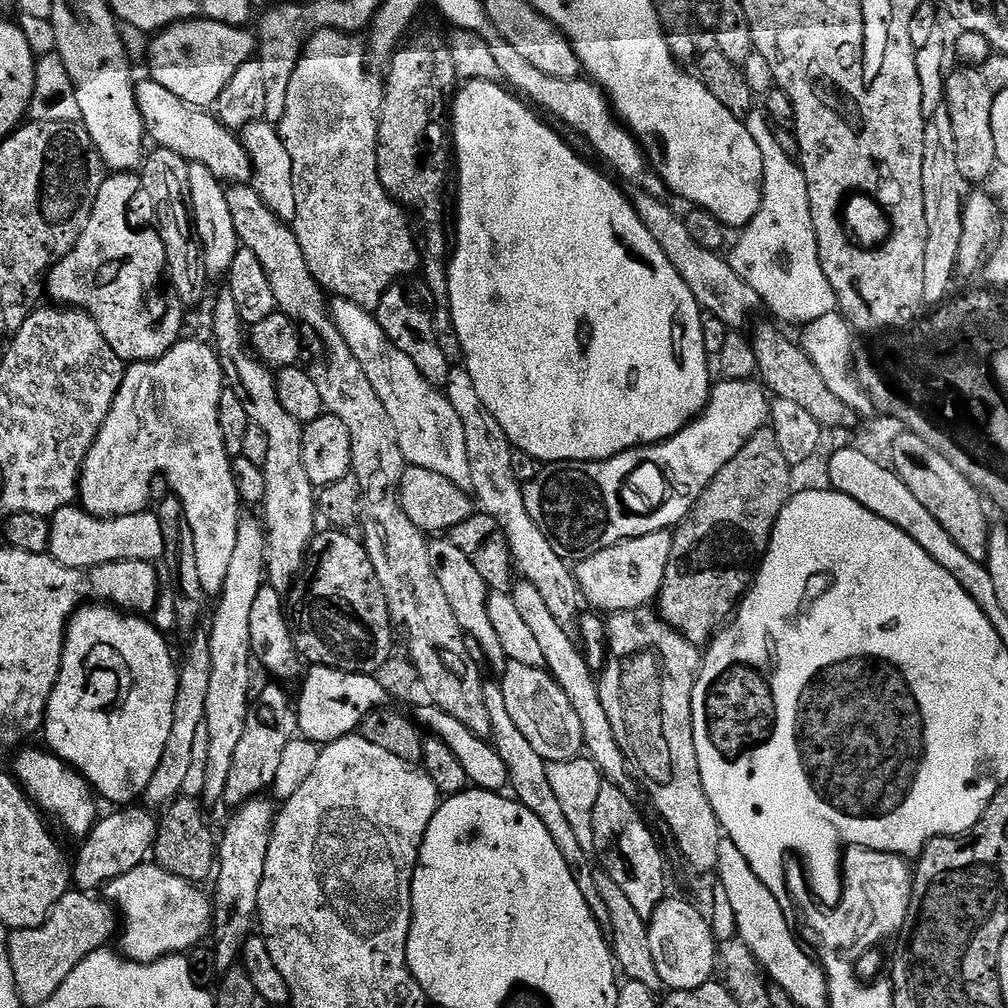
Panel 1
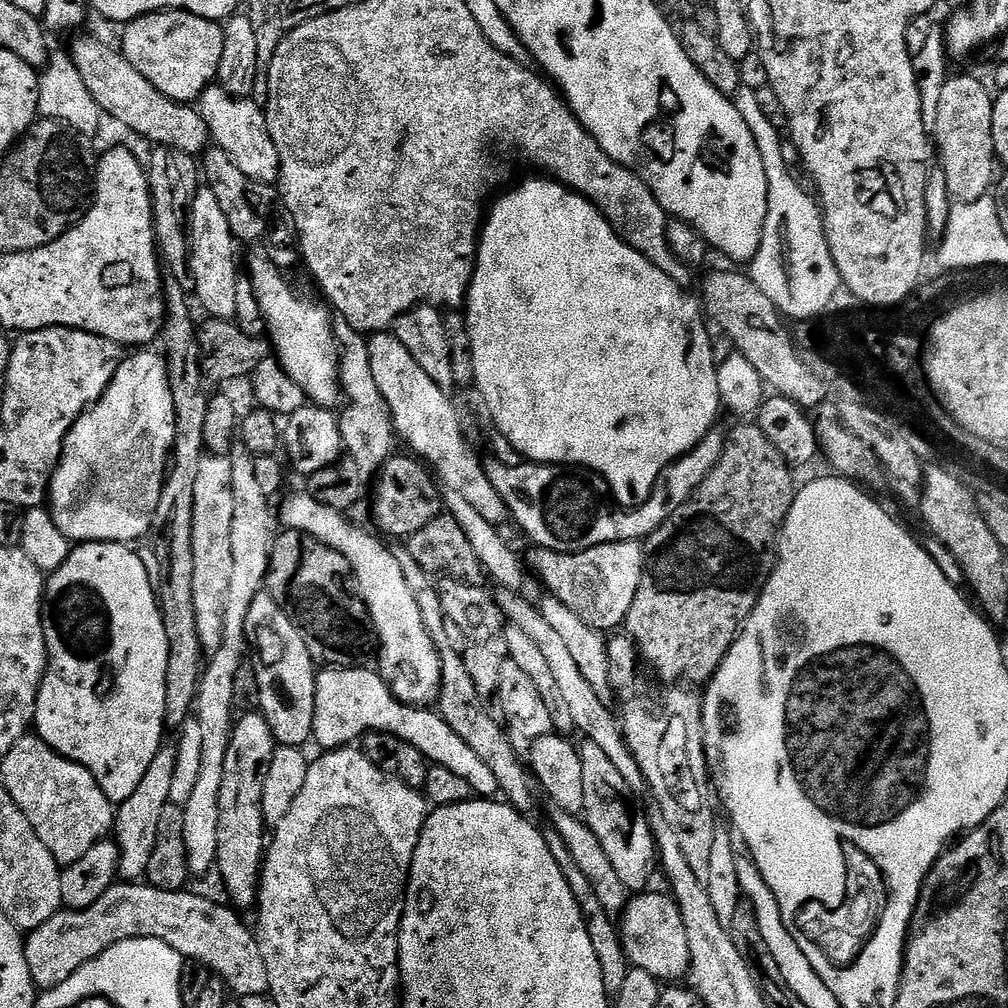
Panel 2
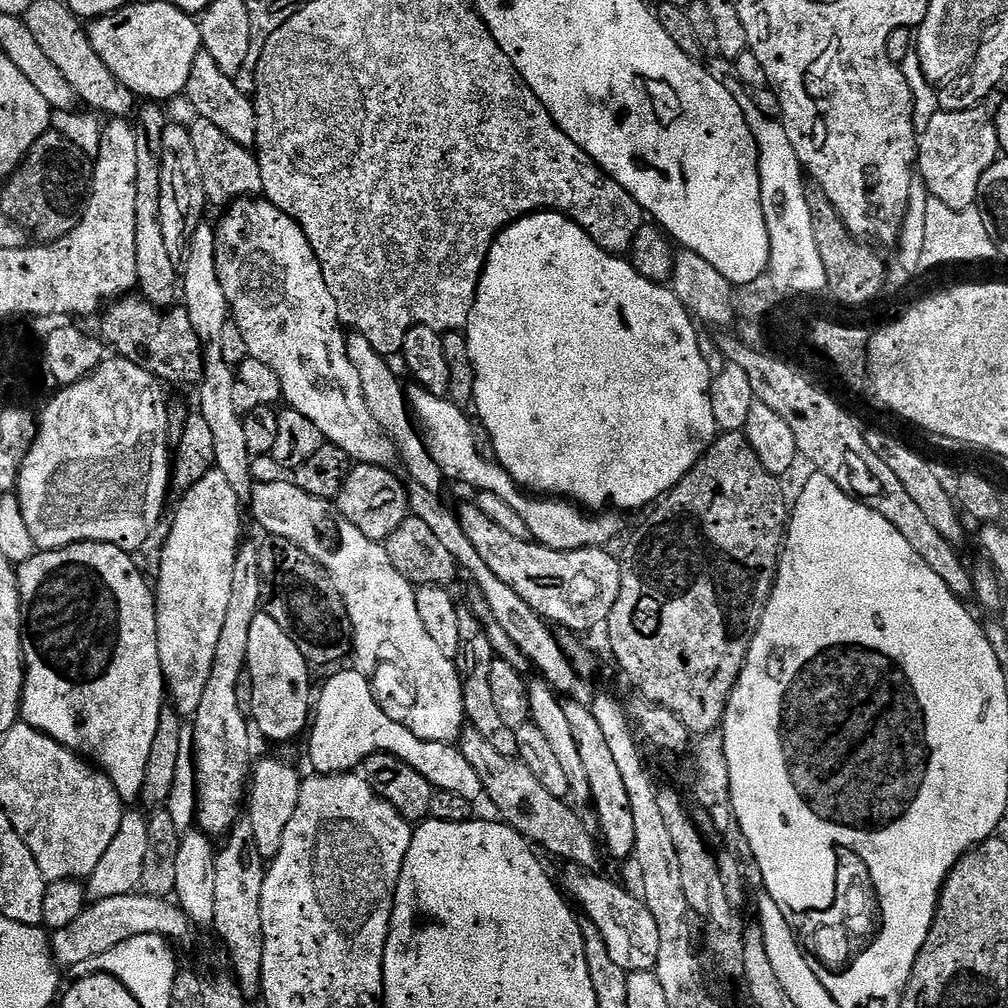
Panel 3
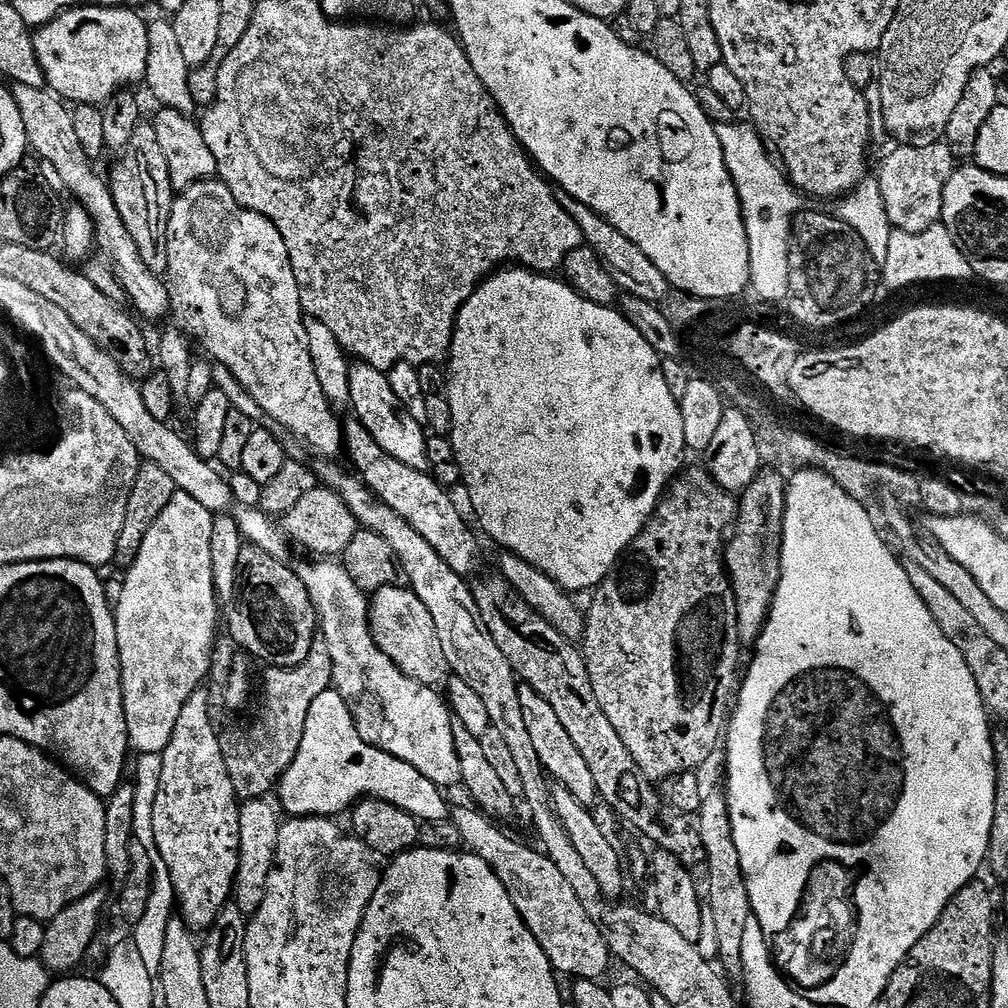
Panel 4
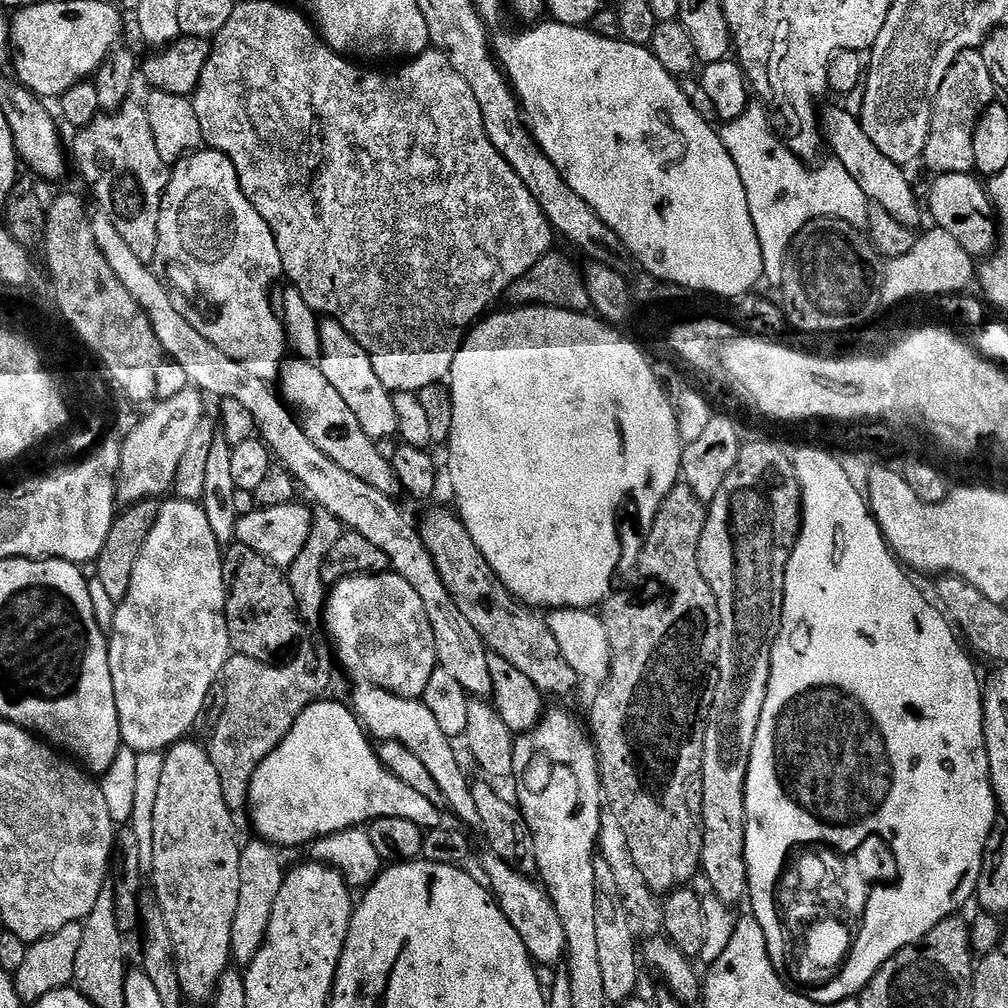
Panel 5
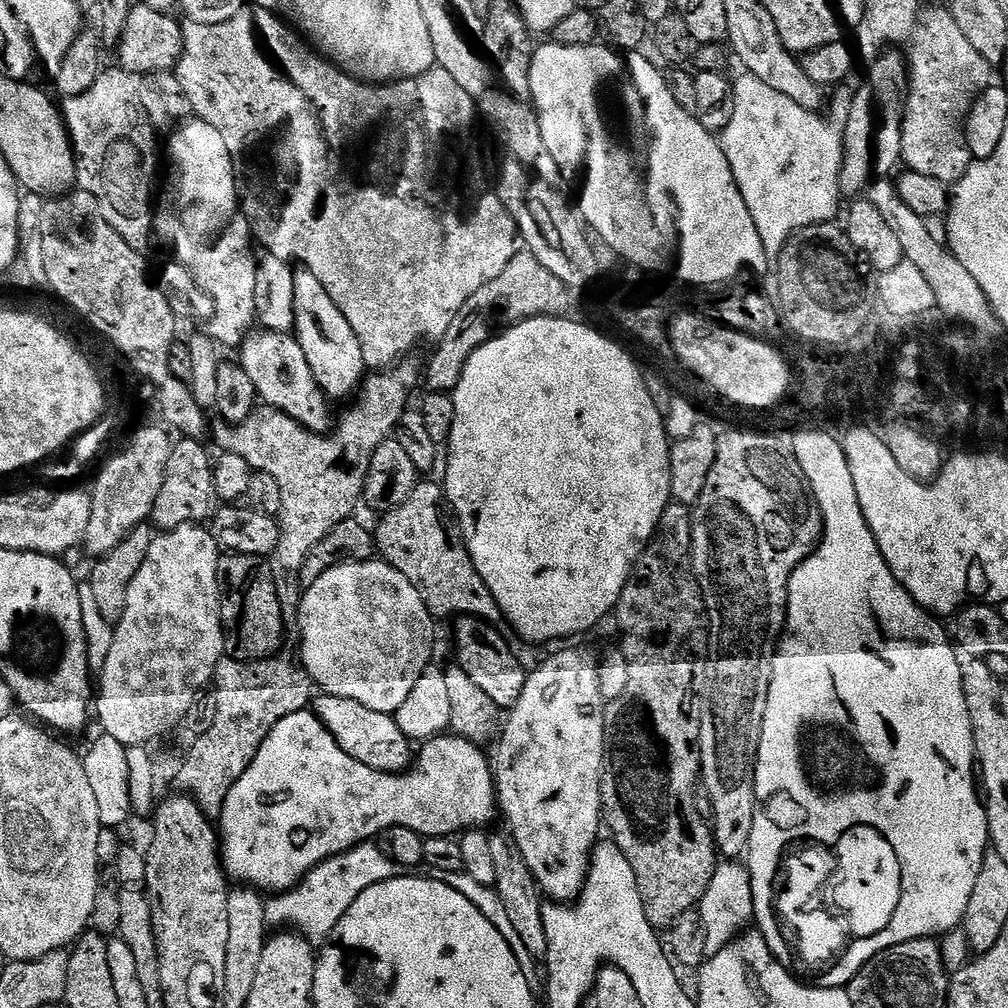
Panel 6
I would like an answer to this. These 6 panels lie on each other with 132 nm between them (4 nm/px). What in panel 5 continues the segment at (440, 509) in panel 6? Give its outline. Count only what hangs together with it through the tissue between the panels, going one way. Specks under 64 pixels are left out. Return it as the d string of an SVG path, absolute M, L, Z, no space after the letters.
M449 512L430 513L425 518L424 525L422 523L419 525L418 531L426 550L432 555L432 561L446 586L448 596L456 603L458 610L462 610L466 622L470 622L470 626L478 630L489 653L506 658L506 662L510 662L514 670L522 670L522 674L526 674L526 678L534 682L534 686L541 694L553 692L556 696L568 696L572 691L575 693L578 687L574 670L567 665L548 625L535 611L529 610L504 589L503 582L496 577L494 570L486 562L486 558L482 558L482 554L474 546L474 538L470 538L459 515Z

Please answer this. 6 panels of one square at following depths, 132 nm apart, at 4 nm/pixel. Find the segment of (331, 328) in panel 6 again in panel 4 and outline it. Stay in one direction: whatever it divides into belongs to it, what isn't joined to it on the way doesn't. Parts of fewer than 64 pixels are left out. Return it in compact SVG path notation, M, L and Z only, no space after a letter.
M363 362L353 363L350 370L350 396L350 406L356 410L355 419L359 420L362 426L366 426L366 430L384 452L410 468L422 471L429 469L428 434L425 425L416 421L404 408L385 373Z

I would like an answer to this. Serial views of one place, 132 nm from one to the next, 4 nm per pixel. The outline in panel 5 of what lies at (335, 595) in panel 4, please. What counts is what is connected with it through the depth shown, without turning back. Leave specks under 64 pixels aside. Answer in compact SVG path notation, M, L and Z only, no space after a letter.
M358 684L354 687L356 688L350 704L367 735L372 738L377 736L377 741L380 742L396 740L406 750L410 750L410 754L418 754L422 766L430 770L430 778L438 782L438 790L442 790L442 798L446 798L450 812L453 812L464 825L478 830L481 822L471 781L464 777L464 768L456 761L456 752L452 749L453 741L442 734L442 726L438 726L434 714L430 714L430 710L426 710L426 706L419 699L402 699L371 684Z

